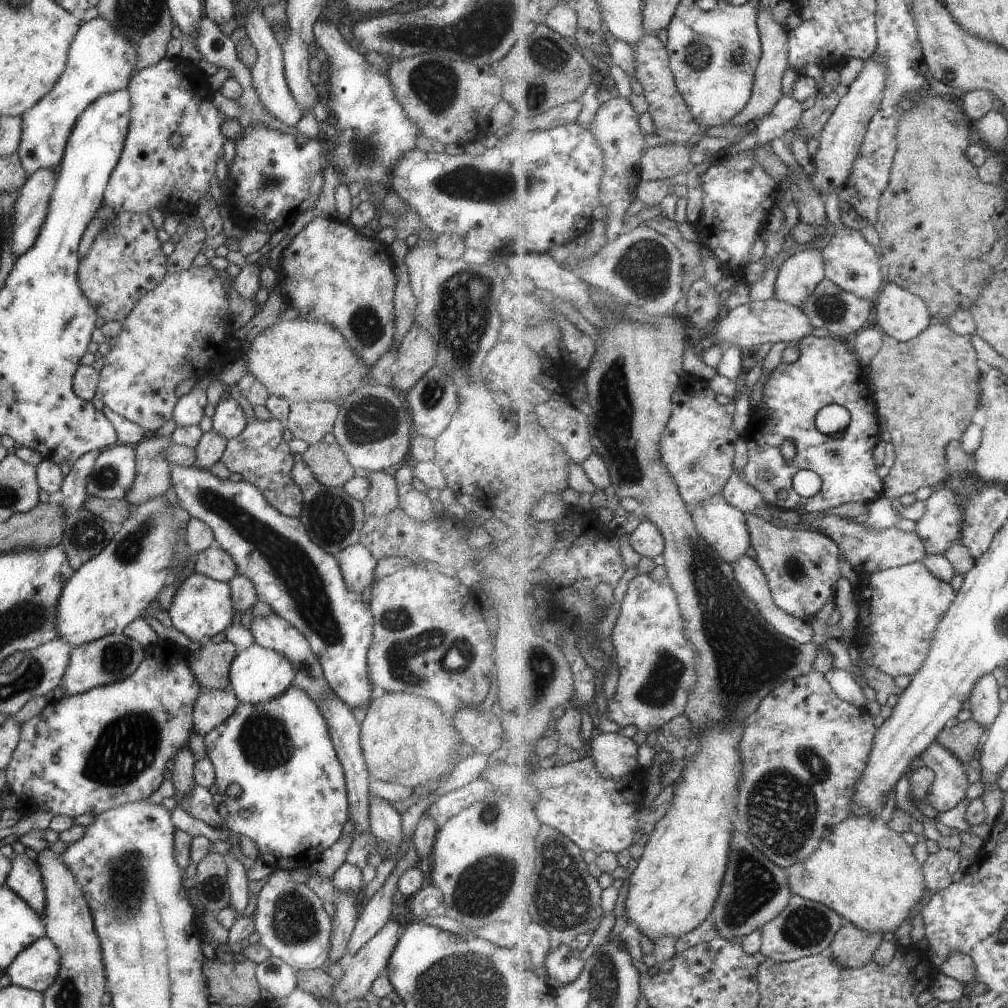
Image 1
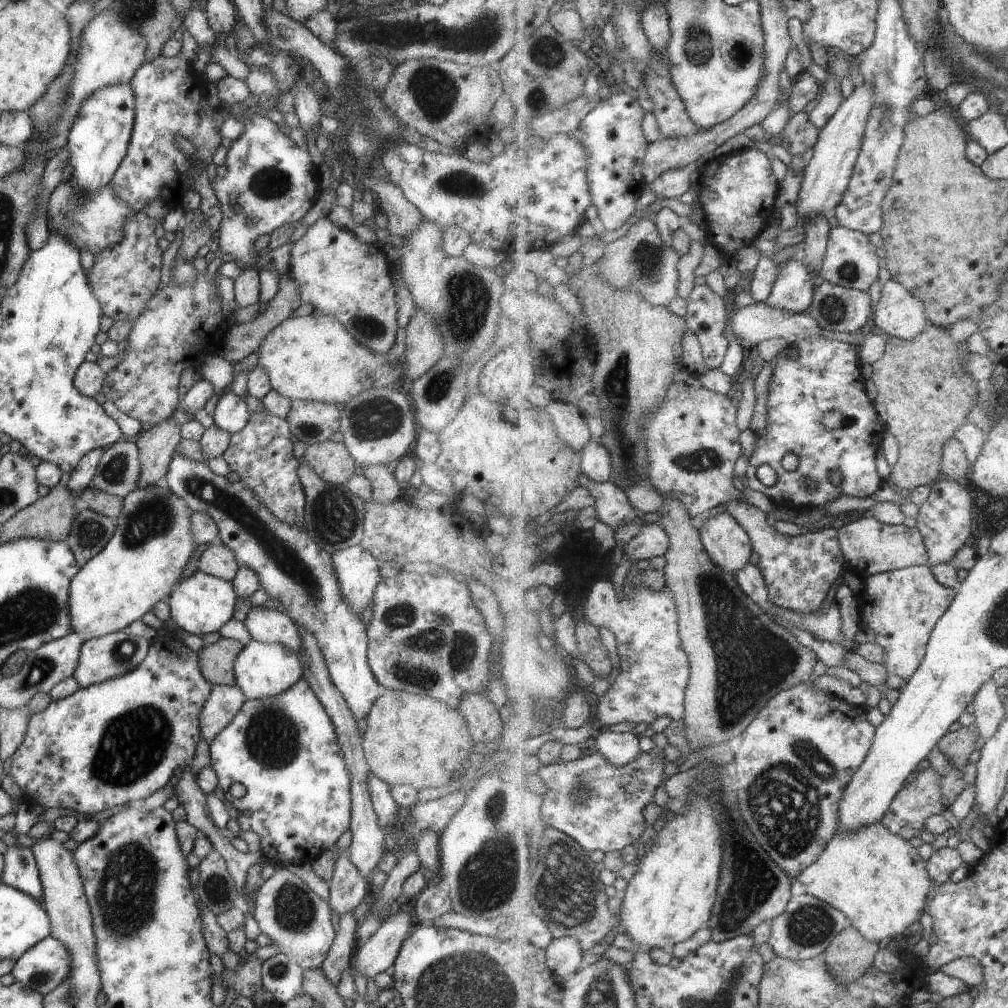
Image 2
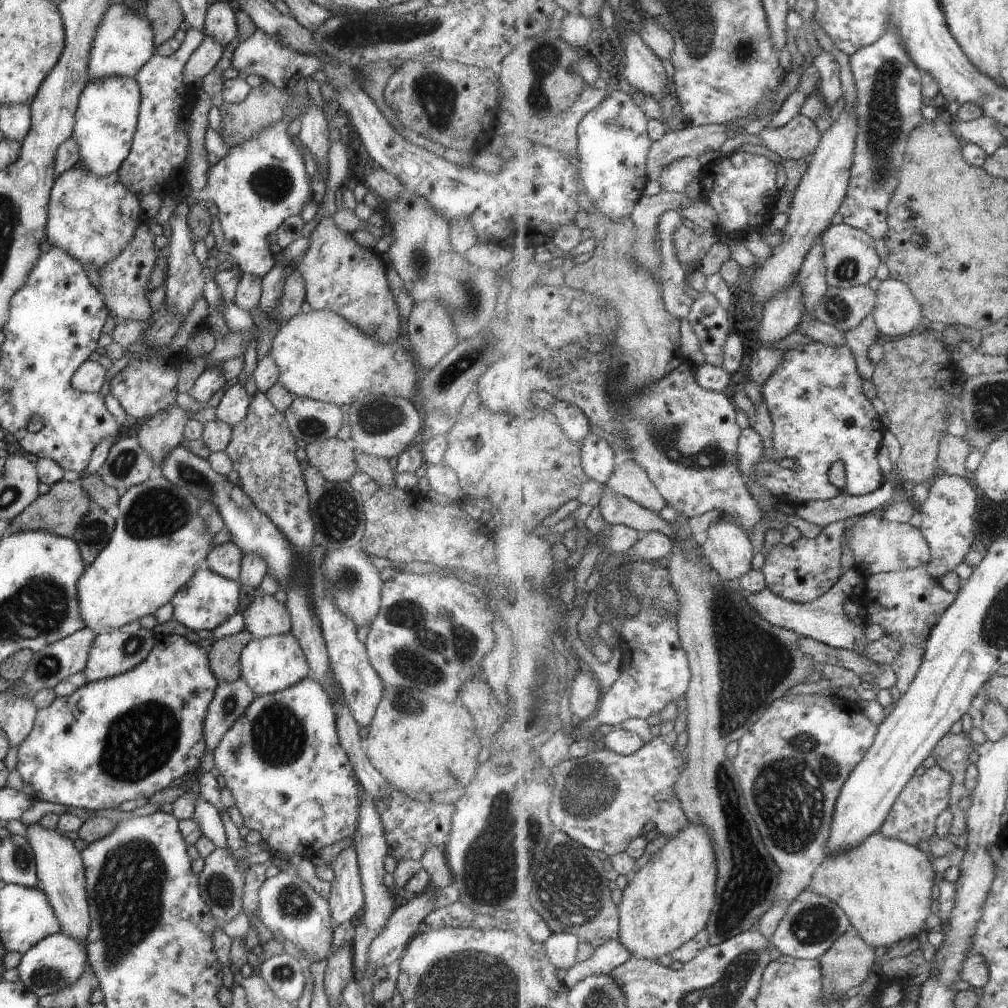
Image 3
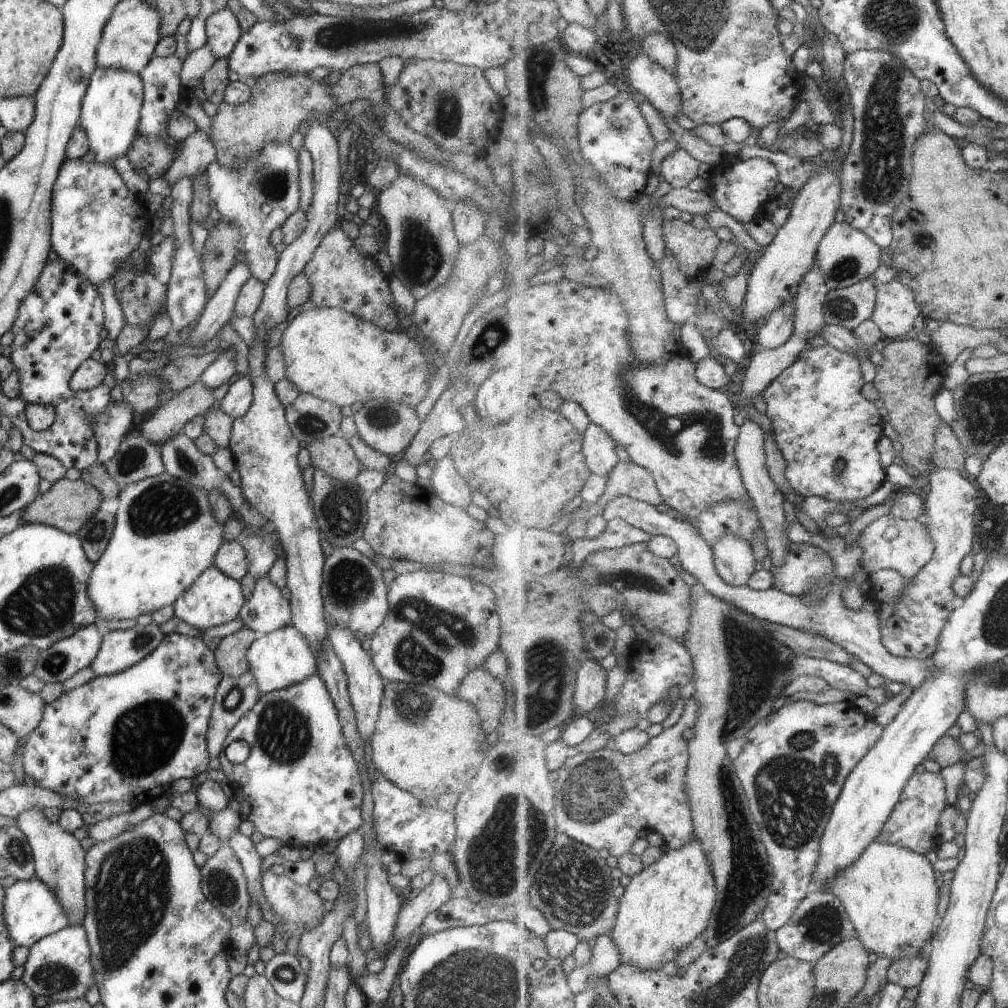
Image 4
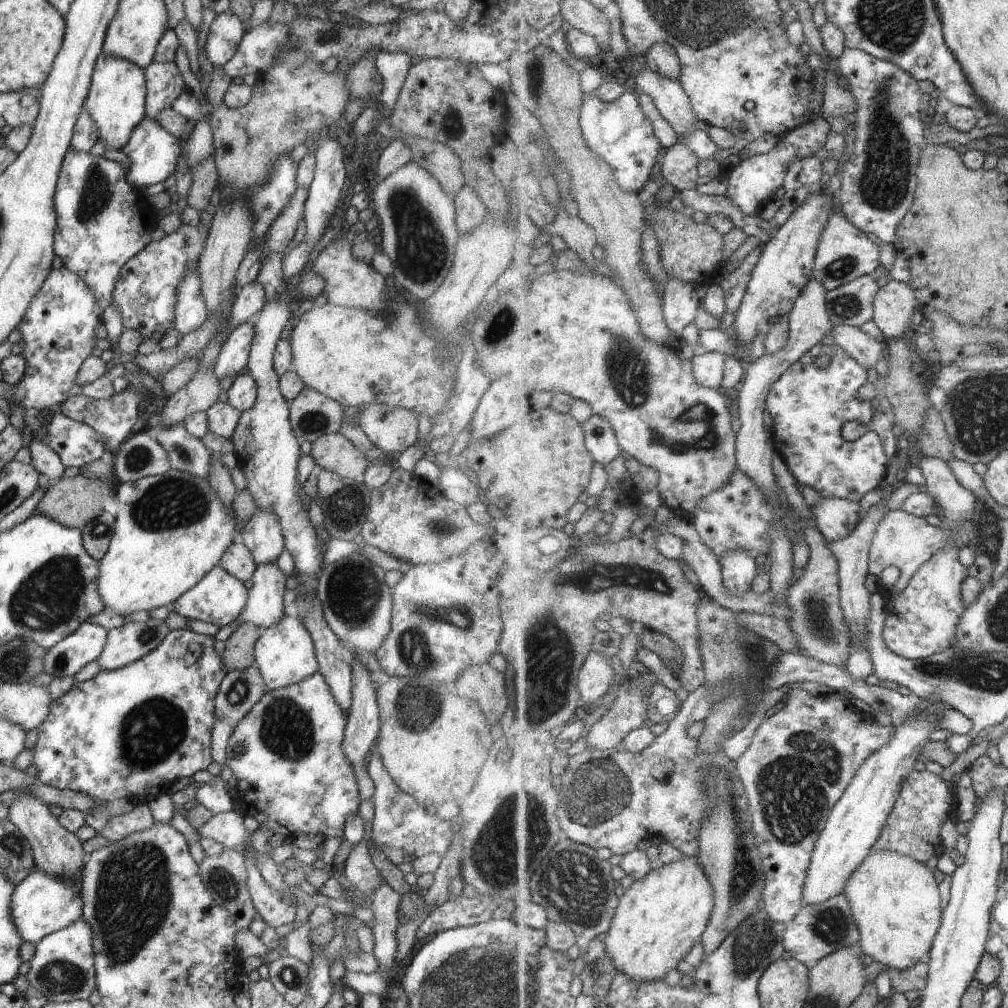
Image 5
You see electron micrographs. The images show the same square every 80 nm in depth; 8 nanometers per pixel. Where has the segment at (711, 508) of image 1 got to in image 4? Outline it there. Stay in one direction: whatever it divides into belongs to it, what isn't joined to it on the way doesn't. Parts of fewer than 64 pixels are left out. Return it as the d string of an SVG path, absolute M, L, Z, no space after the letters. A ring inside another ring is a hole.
M729 530L711 544L717 574L726 584L746 586L755 573L755 554L745 536L731 534Z

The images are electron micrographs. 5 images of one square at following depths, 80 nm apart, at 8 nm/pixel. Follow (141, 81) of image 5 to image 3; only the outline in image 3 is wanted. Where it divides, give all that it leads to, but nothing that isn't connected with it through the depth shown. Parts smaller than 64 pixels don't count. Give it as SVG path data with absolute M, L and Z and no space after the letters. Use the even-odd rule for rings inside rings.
M111 75L86 82L78 96L71 136L76 140L80 156L78 162L81 164L83 161L83 169L98 177L117 172L130 151L139 103L140 88L134 78Z

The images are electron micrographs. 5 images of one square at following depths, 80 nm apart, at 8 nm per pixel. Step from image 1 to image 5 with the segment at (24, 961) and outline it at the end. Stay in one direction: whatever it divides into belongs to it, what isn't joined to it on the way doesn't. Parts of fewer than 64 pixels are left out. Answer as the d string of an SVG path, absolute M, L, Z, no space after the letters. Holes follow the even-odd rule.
M82 919L43 936L37 943L29 970L24 976L25 989L33 989L48 1002L61 1003L87 999L96 989L91 946L91 930Z

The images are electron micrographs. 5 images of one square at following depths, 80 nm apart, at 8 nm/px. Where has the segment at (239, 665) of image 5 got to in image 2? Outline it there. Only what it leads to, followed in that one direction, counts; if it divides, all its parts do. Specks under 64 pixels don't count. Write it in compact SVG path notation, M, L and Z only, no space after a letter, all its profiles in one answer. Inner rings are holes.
M221 637L197 651L200 673L209 685L235 684L233 661L244 646L241 641Z

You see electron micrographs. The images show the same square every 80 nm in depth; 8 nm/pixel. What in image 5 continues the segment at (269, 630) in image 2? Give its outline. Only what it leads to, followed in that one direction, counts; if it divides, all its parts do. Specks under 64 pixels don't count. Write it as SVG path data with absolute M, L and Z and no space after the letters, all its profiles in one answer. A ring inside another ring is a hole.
M269 562L256 566L251 582L253 586L248 590L243 610L235 621L238 625L249 623L266 629L289 611L283 602L286 579L276 562Z

